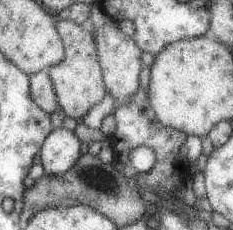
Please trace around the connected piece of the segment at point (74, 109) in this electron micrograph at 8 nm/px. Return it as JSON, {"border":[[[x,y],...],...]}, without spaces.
{"border":[[[56,18],[56,29],[64,46],[64,57],[61,62],[51,65],[46,71],[51,79],[61,112],[73,119],[83,118],[87,111],[97,104],[106,93],[96,55],[96,44],[91,32],[83,30],[82,26],[74,22]]]}

